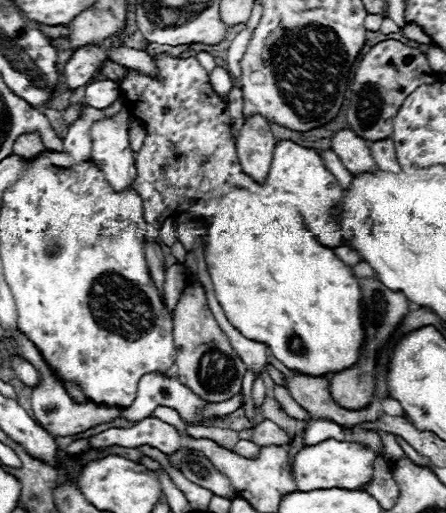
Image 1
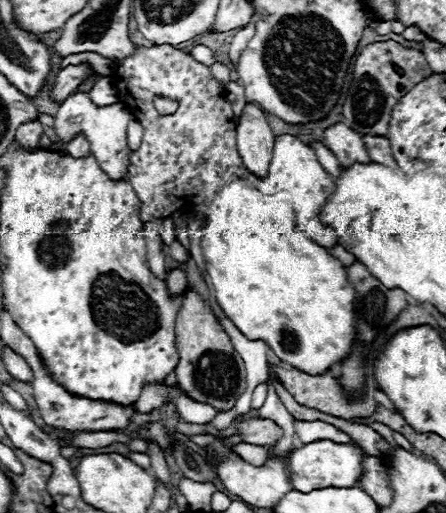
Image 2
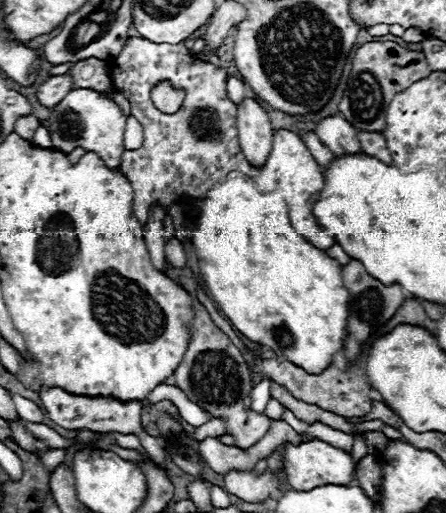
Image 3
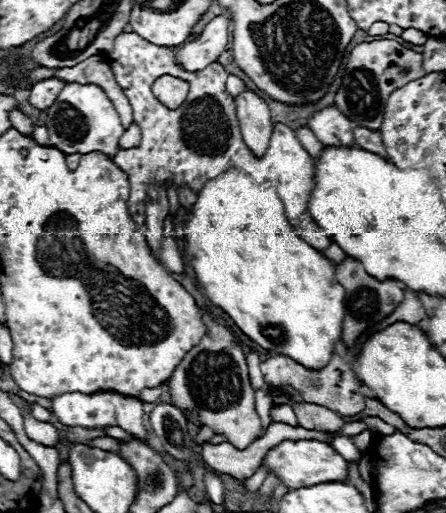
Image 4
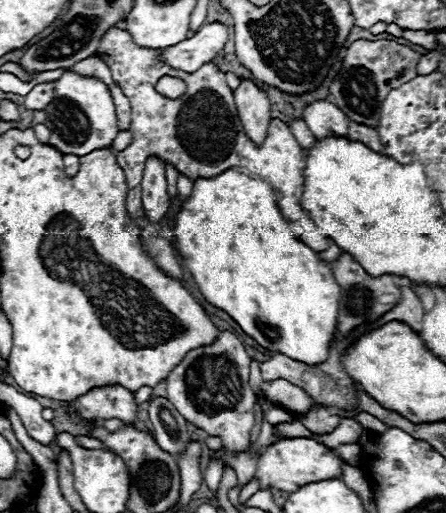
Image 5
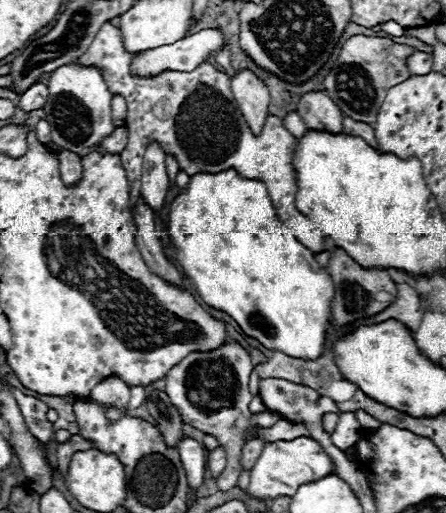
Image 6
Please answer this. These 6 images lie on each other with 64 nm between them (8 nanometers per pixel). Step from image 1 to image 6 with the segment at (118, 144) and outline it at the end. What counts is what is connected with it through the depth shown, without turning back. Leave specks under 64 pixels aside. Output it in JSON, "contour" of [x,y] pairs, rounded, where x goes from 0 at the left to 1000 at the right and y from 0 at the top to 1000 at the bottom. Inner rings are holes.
{"contour":[[[148,125],[117,140],[108,156],[112,191],[99,207],[103,238],[117,250],[117,273],[139,292],[157,296],[193,296],[220,285],[233,269],[242,269],[260,246],[251,238],[251,183],[215,133],[184,129],[184,125]]]}

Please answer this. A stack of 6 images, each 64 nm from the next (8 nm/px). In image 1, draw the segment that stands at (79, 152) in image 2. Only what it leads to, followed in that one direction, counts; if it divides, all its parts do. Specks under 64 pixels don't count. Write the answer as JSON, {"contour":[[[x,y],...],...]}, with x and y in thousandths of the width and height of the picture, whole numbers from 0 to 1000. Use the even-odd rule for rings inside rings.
{"contour":[[[274,187],[260,199],[251,199],[242,211],[233,211],[233,214],[220,214],[220,211],[206,211],[206,207],[188,207],[179,230],[152,250],[152,261],[143,265],[143,296],[157,300],[175,316],[202,312],[202,300],[206,300],[202,246],[215,234],[260,226],[274,214],[278,214],[278,191]]]}

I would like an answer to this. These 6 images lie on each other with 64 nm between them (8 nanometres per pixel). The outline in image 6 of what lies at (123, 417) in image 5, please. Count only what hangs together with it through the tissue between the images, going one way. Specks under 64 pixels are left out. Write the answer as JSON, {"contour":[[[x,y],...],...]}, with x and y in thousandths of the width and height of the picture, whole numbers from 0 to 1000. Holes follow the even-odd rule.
{"contour":[[[242,737],[206,756],[206,764],[197,768],[197,780],[233,791],[238,799],[256,791],[283,803],[287,780],[291,780],[291,756],[269,737]]]}

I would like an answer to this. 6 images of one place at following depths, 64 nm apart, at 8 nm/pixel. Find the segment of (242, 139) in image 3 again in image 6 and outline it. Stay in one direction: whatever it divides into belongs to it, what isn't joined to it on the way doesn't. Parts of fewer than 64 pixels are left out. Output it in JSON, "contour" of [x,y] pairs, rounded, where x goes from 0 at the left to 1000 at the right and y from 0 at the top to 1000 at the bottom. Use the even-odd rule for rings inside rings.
{"contour":[[[547,136],[525,148],[520,183],[529,191],[534,214],[543,218],[552,242],[565,253],[565,261],[578,265],[601,230],[601,207],[605,207],[601,172],[592,168],[592,160],[578,156],[578,148],[570,140]]]}

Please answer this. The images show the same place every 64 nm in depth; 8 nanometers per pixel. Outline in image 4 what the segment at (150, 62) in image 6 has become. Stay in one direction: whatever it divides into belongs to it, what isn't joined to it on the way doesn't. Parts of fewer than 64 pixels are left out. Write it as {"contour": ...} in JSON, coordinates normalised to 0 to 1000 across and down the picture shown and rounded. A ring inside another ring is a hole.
{"contour":[[[502,19],[493,31],[475,35],[444,70],[444,78],[413,86],[413,94],[399,105],[399,121],[408,121],[408,129],[426,140],[484,121],[493,101],[511,86],[516,43],[520,43],[516,19]]]}

